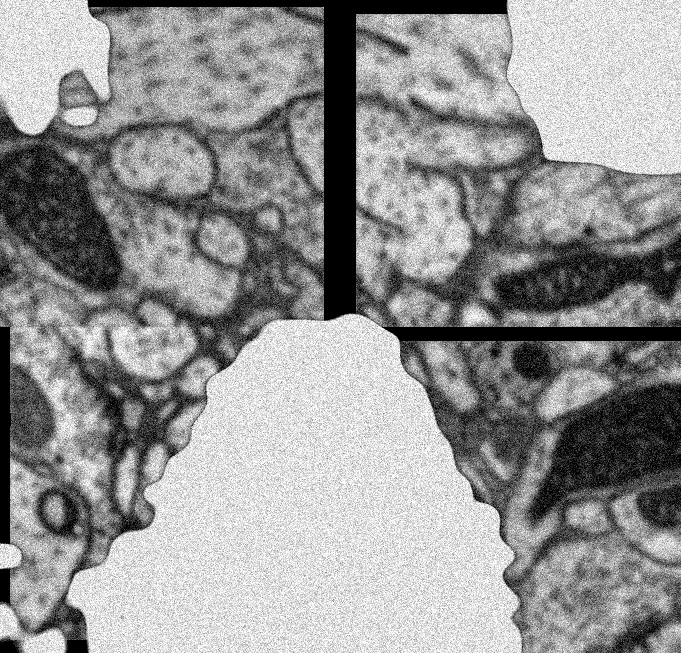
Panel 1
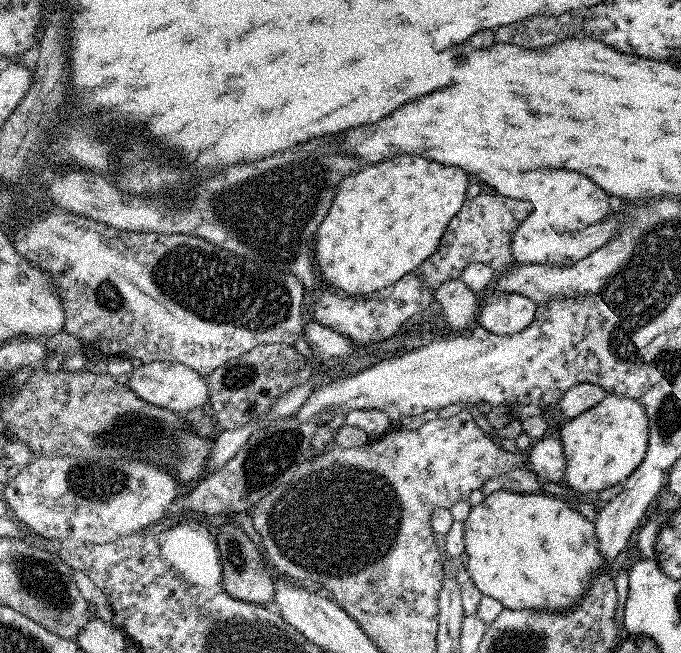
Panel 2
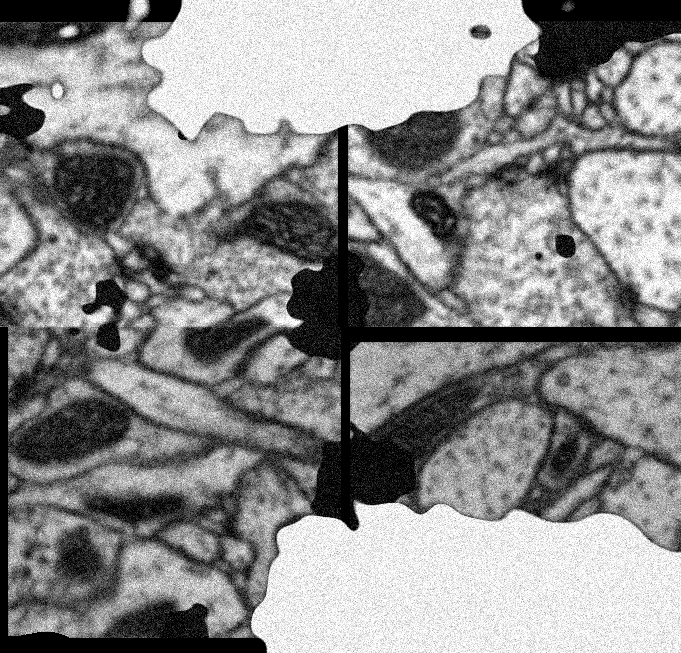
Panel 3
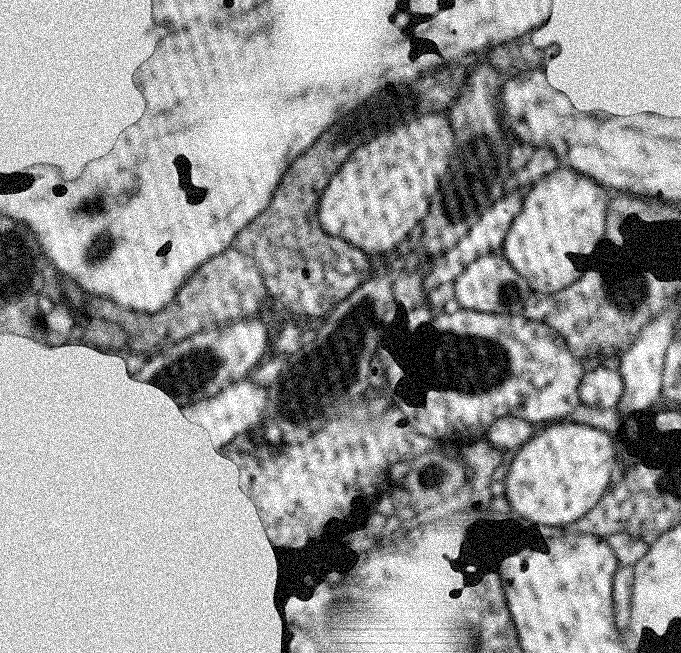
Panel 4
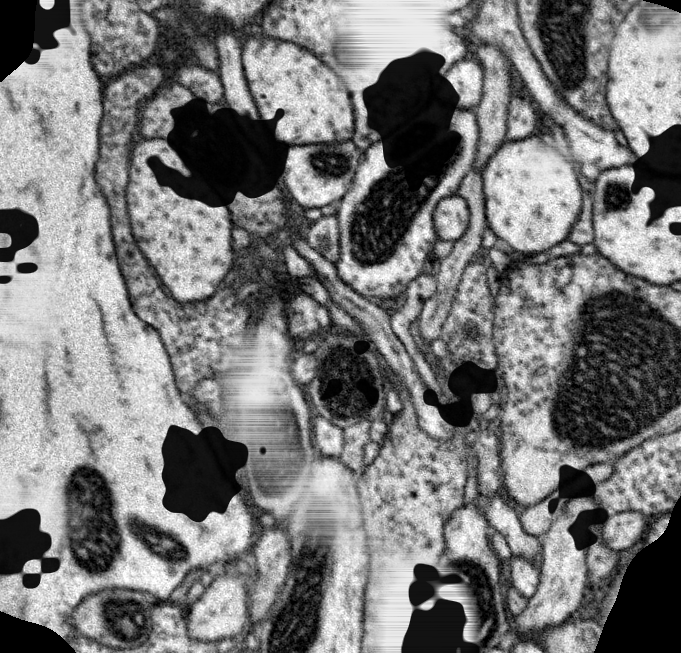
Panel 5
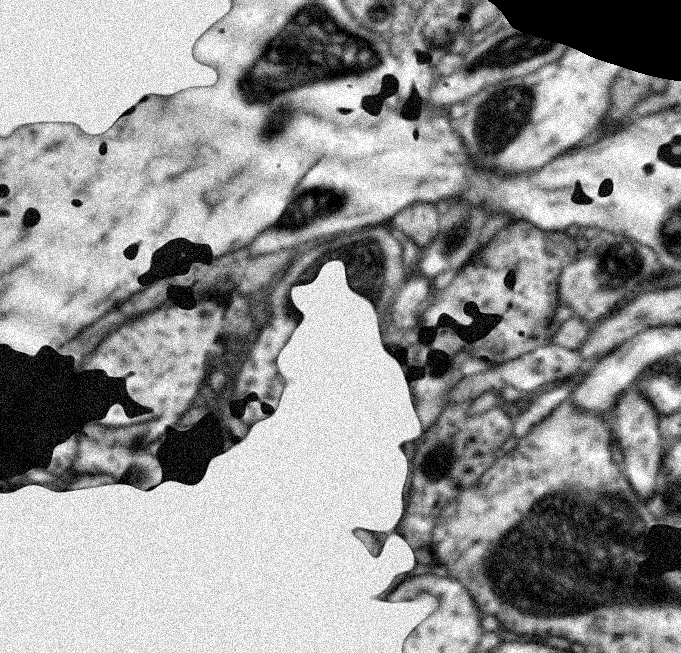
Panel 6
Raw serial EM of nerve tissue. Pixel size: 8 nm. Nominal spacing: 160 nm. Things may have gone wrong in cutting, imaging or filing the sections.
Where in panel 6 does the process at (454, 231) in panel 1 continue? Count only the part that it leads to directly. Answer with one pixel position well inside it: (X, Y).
(144, 373)

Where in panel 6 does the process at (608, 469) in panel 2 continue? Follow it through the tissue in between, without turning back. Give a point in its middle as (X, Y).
(429, 627)

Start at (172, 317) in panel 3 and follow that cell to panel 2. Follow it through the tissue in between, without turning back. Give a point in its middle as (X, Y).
(176, 387)

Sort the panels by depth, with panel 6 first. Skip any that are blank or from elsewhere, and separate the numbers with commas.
6, 5, 4, 3, 2, 1

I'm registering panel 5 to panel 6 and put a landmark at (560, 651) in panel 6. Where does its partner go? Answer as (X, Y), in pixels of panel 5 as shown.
(664, 270)

